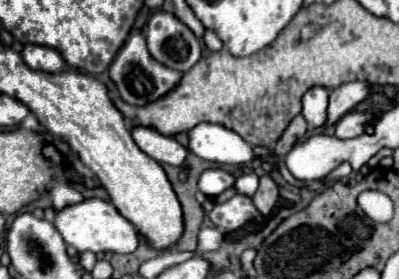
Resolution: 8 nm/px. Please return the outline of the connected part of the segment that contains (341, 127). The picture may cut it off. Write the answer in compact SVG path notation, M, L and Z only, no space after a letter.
M347 113L343 115L335 125L335 137L337 139L351 139L363 133L365 125L373 119L373 113Z

